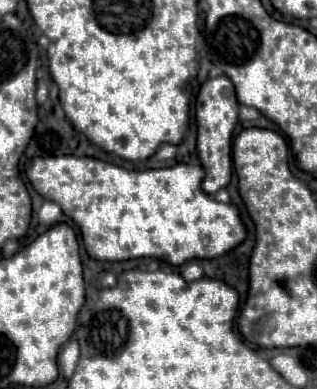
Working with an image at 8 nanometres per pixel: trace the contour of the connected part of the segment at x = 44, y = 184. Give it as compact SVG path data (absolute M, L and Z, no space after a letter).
M34 157L26 175L32 187L46 199L58 203L62 211L80 227L84 247L90 257L102 261L126 261L154 257L170 265L182 265L192 259L214 259L238 247L246 239L246 227L240 211L232 203L220 203L202 191L204 169L200 165L174 165L166 169L130 171L94 157Z

